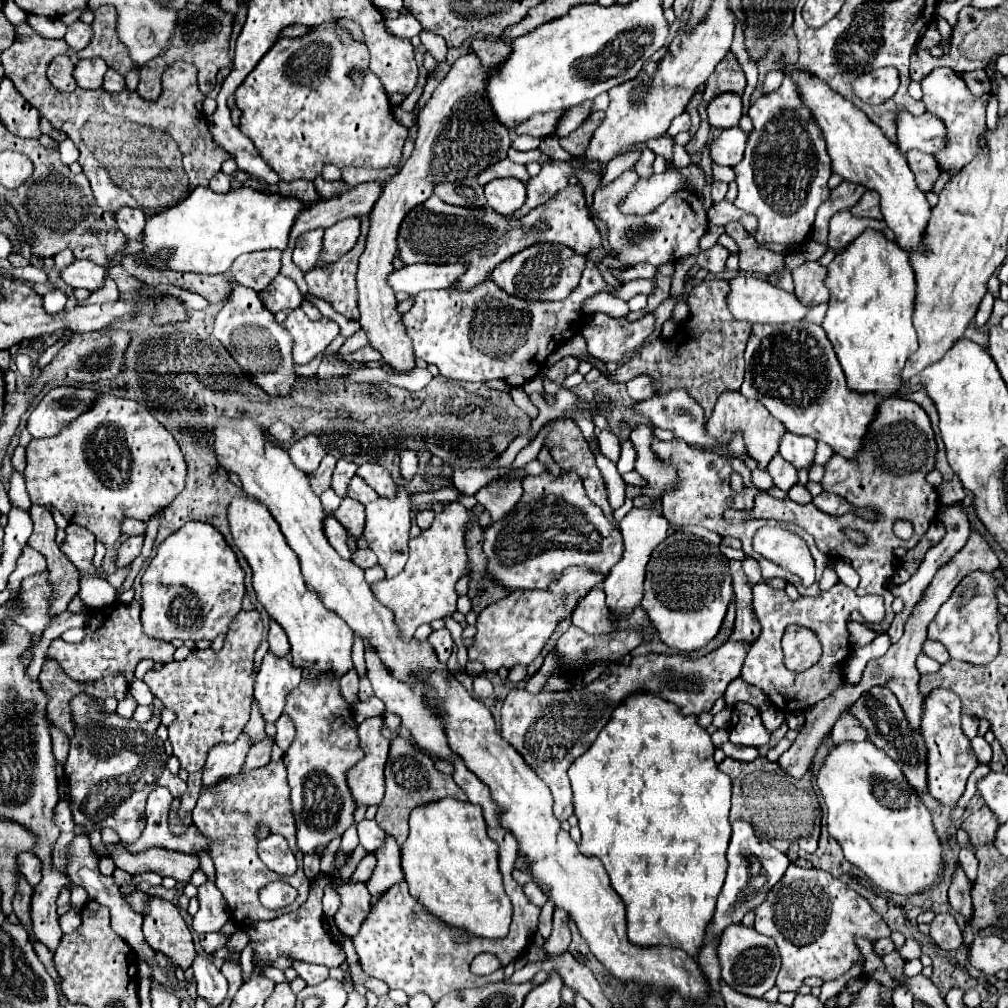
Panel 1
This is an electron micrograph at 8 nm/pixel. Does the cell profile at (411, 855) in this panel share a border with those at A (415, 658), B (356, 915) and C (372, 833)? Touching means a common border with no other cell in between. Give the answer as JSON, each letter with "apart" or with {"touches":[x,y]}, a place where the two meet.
{"A":{"touches":[481,810]},"B":"apart","C":"apart"}

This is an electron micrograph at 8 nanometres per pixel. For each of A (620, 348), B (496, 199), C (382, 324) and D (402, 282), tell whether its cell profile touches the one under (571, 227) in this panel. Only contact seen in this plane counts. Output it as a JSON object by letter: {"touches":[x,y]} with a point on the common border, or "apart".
{"A":"apart","B":{"touches":[496,212]},"C":{"touches":[398,232]},"D":{"touches":[443,263]}}

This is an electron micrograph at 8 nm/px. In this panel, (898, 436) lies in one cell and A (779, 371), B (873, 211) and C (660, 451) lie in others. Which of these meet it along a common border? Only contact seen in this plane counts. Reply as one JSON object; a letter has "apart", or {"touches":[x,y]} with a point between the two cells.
{"A":{"touches":[863,439]},"B":"apart","C":{"touches":[724,514]}}

